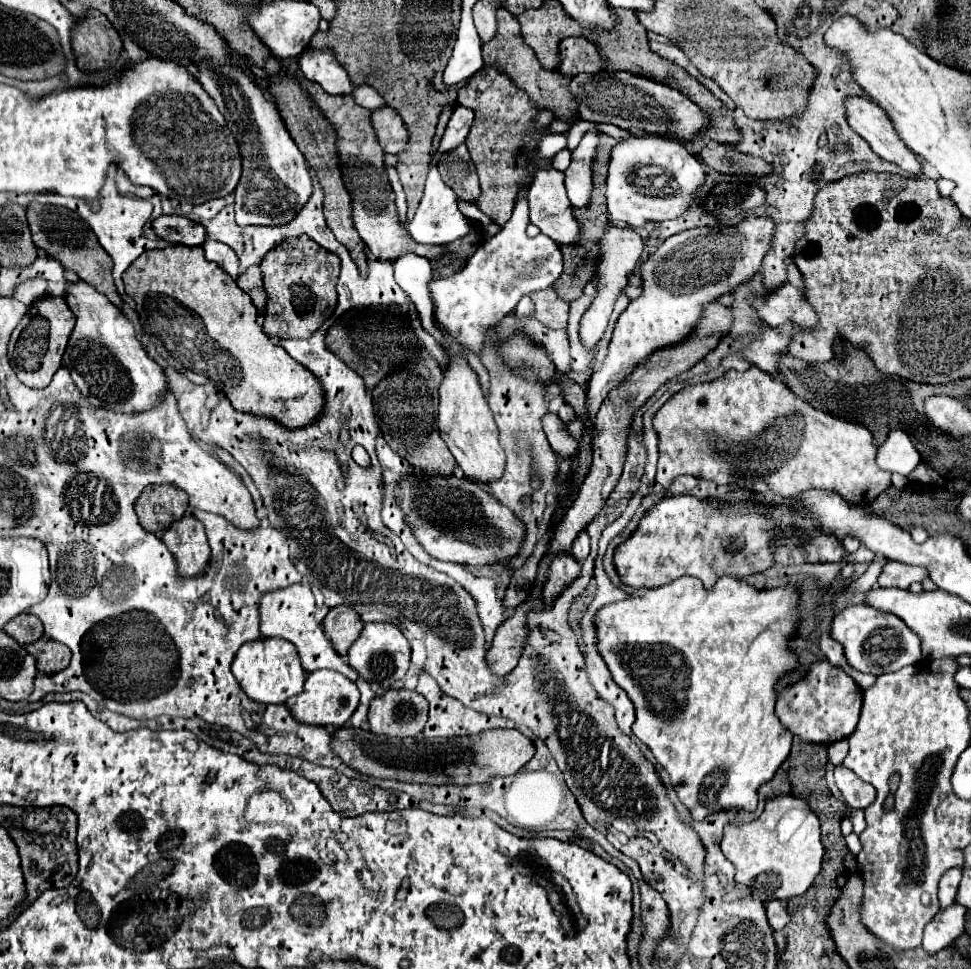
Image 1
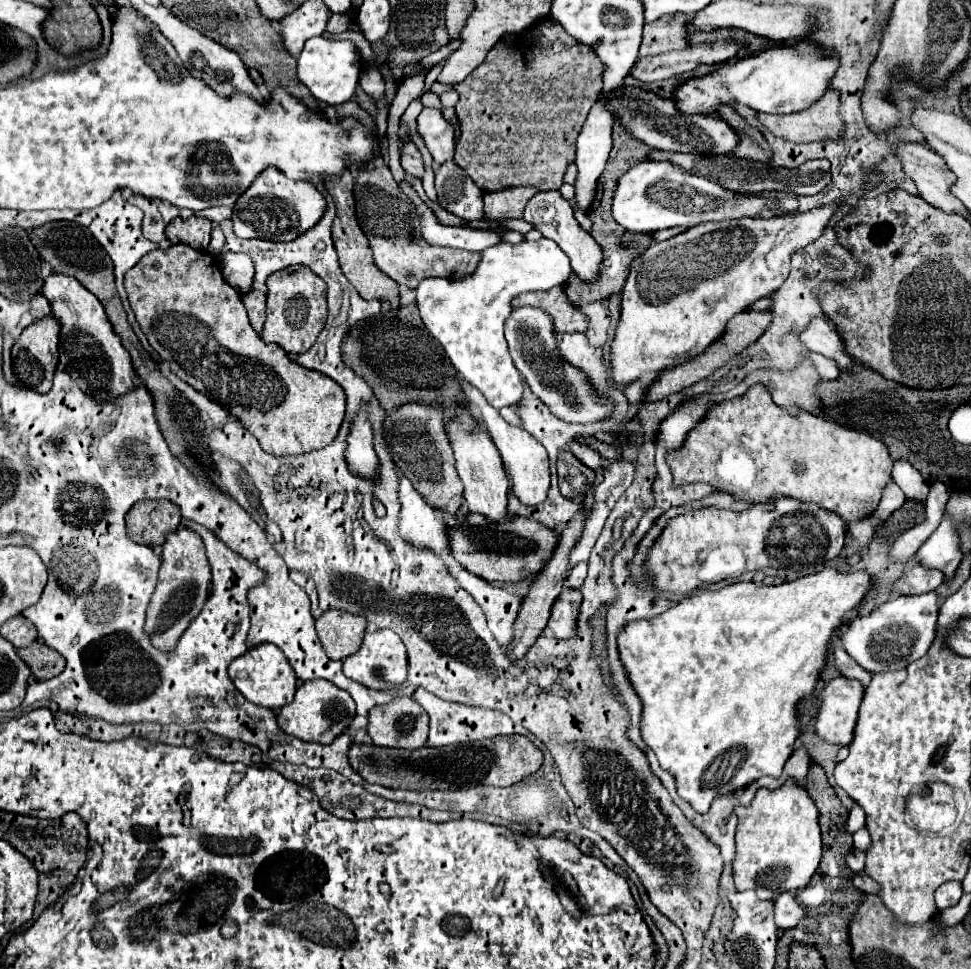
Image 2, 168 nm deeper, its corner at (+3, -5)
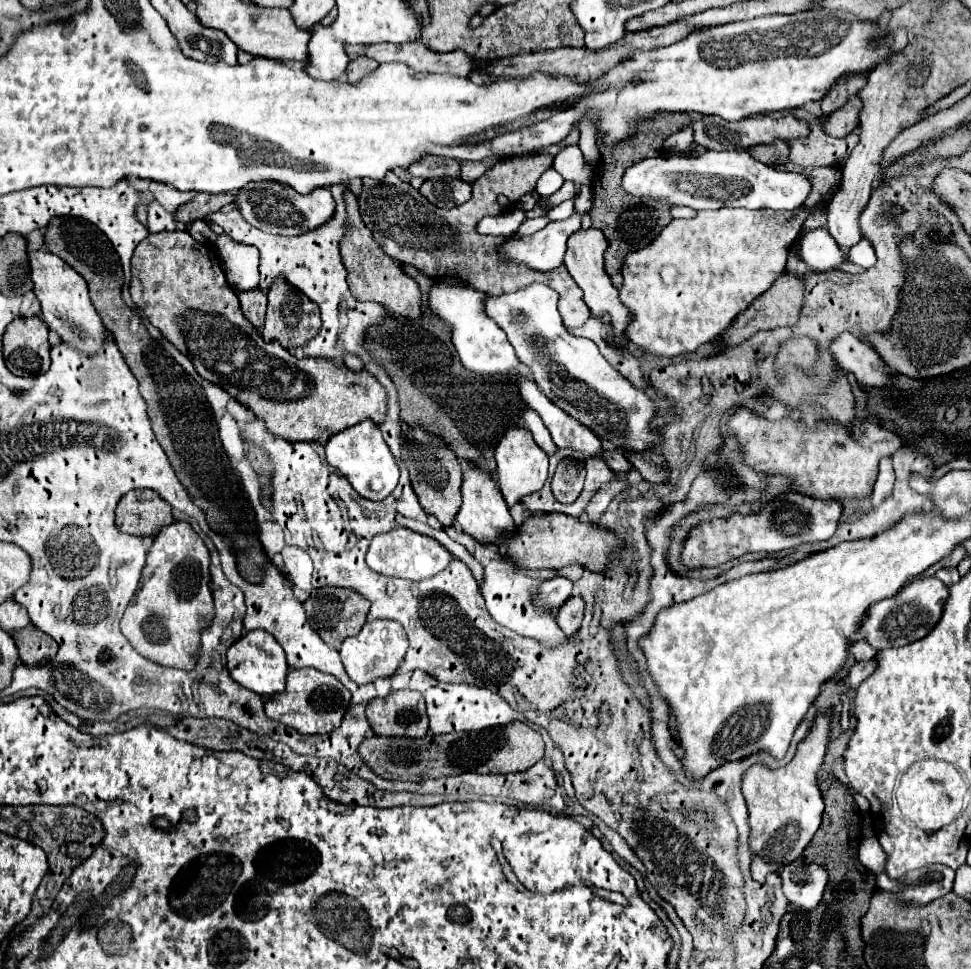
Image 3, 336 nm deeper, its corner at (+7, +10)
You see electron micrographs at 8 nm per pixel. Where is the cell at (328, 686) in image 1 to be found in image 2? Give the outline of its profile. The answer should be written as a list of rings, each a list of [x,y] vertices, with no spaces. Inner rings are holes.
[[[318,678],[318,680],[308,680],[300,684],[300,688],[296,690],[294,702],[280,708],[278,724],[284,732],[300,740],[330,744],[336,736],[340,736],[350,726],[348,722],[354,718],[354,712],[356,712],[356,704],[346,690],[334,686],[328,680]]]

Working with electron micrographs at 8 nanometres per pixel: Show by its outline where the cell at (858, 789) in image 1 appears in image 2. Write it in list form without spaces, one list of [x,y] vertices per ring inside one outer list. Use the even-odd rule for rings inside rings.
[[[854,802],[852,808],[849,811],[849,816],[845,824],[846,831],[853,834],[857,830],[865,826],[866,815],[860,806]]]

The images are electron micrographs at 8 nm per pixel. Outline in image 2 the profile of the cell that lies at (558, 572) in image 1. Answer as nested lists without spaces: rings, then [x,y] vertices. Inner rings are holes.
[[[566,588],[560,592],[556,602],[552,604],[552,614],[548,620],[548,628],[554,632],[556,638],[572,638],[576,632],[576,612],[578,604],[574,602],[574,588]]]

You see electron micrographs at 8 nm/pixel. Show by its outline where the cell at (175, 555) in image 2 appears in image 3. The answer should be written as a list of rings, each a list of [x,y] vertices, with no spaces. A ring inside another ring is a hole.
[[[174,521],[164,527],[146,555],[140,585],[120,621],[128,643],[146,659],[172,669],[192,671],[200,655],[200,633],[212,623],[210,553],[190,523]]]

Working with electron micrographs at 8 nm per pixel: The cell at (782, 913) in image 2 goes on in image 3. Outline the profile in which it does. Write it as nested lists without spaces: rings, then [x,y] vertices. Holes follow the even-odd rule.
[[[798,857],[792,865],[786,865],[780,873],[782,889],[790,903],[802,909],[814,909],[828,883],[828,871],[818,863],[806,863]]]

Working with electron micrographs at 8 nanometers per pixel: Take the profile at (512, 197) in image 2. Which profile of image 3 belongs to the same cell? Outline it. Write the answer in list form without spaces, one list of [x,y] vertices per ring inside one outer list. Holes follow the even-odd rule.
[[[540,153],[536,157],[524,157],[524,159],[520,157],[512,161],[498,161],[494,167],[488,169],[488,173],[484,173],[472,183],[472,199],[452,209],[436,209],[426,197],[420,195],[420,191],[400,181],[398,175],[390,171],[384,181],[364,179],[364,187],[358,197],[360,213],[366,227],[372,231],[376,243],[382,245],[382,249],[394,261],[410,263],[432,279],[444,279],[450,275],[458,277],[470,283],[474,289],[488,295],[514,293],[520,287],[526,287],[532,283],[546,283],[560,295],[558,311],[562,315],[566,329],[582,327],[590,317],[590,309],[584,305],[580,287],[572,281],[564,265],[560,265],[554,271],[542,273],[514,261],[504,261],[498,253],[498,247],[504,243],[506,237],[478,235],[476,231],[476,225],[482,217],[502,215],[512,205],[516,205],[522,195],[534,191],[538,177],[552,167],[552,161],[554,157],[550,153]],[[502,193],[510,201],[508,207],[502,207],[496,201],[496,197]]]

